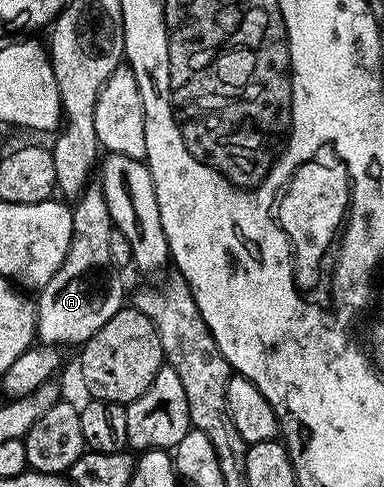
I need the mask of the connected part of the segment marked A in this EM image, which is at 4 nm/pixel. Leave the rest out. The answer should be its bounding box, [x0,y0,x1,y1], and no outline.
[36,185,124,345]

